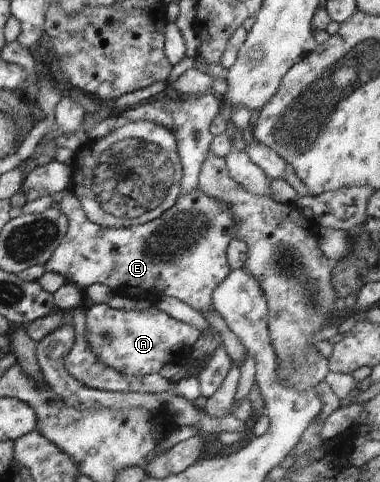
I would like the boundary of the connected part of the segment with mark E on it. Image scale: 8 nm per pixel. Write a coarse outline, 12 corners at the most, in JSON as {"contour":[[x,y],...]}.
{"contour":[[200,188],[158,219],[89,222],[73,191],[49,272],[213,313],[237,237]]}

